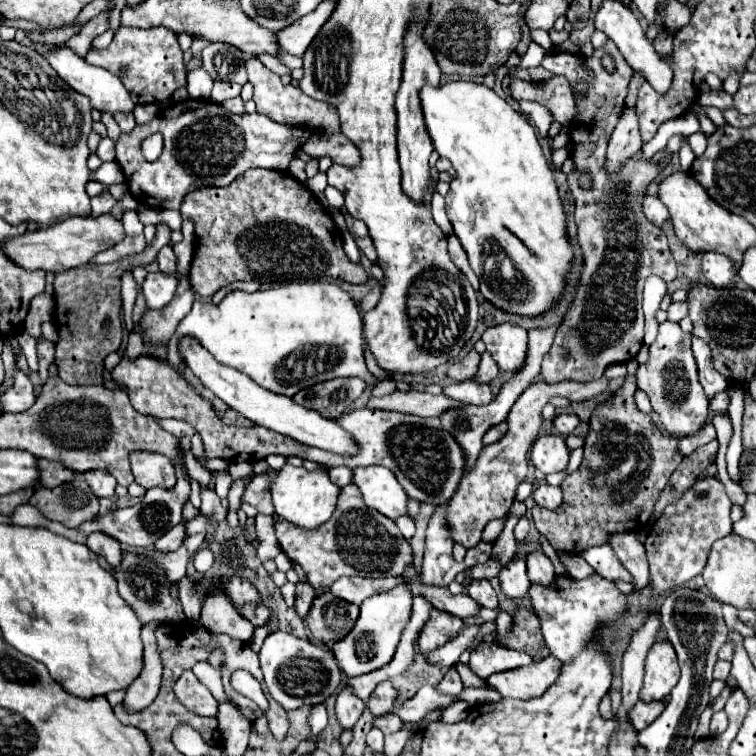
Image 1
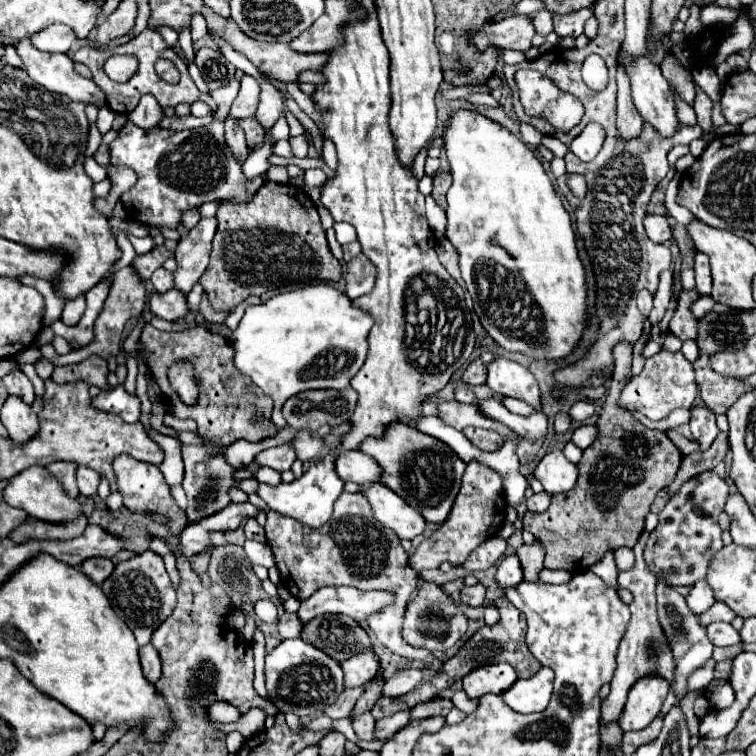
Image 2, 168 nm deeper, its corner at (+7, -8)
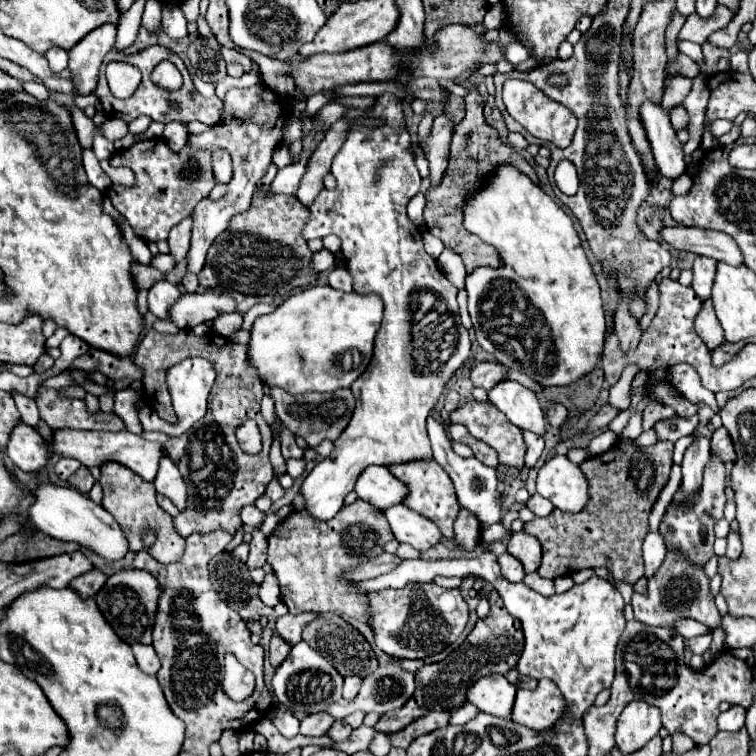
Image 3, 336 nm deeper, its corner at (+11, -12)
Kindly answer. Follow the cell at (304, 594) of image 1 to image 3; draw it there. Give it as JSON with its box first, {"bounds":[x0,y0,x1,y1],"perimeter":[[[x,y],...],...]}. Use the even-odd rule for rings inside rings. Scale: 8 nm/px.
{"bounds":[269,634,289,668],"perimeter":[[[275,634],[273,640],[271,640],[271,646],[269,646],[269,662],[271,662],[271,666],[273,668],[281,666],[281,660],[285,660],[285,656],[289,656],[289,644]]]}

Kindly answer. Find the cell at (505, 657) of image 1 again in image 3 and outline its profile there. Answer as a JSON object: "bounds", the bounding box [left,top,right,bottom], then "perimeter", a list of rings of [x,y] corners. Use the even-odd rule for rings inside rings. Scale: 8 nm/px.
{"bounds":[467,674,517,720],"perimeter":[[[491,674],[491,676],[477,680],[469,688],[467,700],[473,702],[481,712],[487,712],[503,720],[511,720],[515,692],[517,688],[505,676]]]}

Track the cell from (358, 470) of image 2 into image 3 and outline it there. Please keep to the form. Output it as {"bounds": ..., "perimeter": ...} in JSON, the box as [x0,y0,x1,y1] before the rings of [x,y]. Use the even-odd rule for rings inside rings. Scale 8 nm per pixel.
{"bounds":[355,466,407,510],"perimeter":[[[369,466],[355,484],[355,492],[361,500],[373,504],[377,510],[391,508],[401,504],[407,496],[407,488],[401,480],[397,480],[389,468],[383,466]]]}

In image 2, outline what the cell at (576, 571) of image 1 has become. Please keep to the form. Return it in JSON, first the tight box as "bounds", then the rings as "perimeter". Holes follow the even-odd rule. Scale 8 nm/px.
{"bounds":[539,570,573,584],"perimeter":[[[543,570],[541,574],[539,574],[539,578],[543,580],[543,582],[551,582],[551,584],[565,584],[565,582],[569,582],[571,578],[573,578],[573,574],[571,572],[565,572],[565,570]]]}

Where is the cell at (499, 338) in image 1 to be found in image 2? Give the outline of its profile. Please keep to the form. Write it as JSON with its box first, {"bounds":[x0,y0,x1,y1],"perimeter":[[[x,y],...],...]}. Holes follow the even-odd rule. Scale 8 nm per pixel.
{"bounds":[487,356,541,410],"perimeter":[[[497,356],[493,362],[487,364],[487,370],[487,386],[493,392],[525,400],[535,410],[541,410],[541,392],[537,380],[523,364]]]}

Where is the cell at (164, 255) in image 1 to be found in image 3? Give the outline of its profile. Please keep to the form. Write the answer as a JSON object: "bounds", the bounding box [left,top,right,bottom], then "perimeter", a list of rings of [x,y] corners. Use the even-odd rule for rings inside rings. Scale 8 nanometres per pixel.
{"bounds":[149,280,181,320],"perimeter":[[[161,280],[149,290],[149,310],[159,320],[169,320],[169,308],[179,300],[181,292],[175,284]]]}

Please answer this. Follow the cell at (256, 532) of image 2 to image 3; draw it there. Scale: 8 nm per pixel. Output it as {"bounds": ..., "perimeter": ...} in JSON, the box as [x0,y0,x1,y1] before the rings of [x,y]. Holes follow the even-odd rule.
{"bounds":[247,530,267,568],"perimeter":[[[253,530],[253,540],[251,540],[251,552],[249,552],[249,560],[247,566],[253,568],[261,568],[267,560],[267,536],[261,530]]]}

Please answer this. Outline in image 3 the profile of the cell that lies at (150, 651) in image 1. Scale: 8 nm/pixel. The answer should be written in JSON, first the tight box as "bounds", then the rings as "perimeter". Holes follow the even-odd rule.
{"bounds":[133,644,159,674],"perimeter":[[[133,644],[133,654],[135,654],[135,660],[137,660],[139,668],[145,674],[157,674],[157,670],[159,670],[159,658],[157,658],[157,654],[155,654],[155,650],[151,646]]]}

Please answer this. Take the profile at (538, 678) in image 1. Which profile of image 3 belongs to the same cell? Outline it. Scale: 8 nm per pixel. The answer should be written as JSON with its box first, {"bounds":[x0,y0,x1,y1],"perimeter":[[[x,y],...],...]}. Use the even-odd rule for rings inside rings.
{"bounds":[513,678,565,732],"perimeter":[[[543,678],[535,690],[517,690],[513,722],[535,732],[547,732],[565,716],[565,708],[561,690],[549,678]]]}

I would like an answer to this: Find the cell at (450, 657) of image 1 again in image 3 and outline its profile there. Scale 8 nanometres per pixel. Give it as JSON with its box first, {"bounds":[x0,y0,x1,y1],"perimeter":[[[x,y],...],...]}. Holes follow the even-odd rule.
{"bounds":[325,664,415,720],"perimeter":[[[381,664],[375,672],[363,678],[361,690],[353,702],[333,702],[325,712],[335,720],[349,716],[353,710],[363,712],[393,712],[403,708],[415,692],[413,674],[403,670],[399,664]]]}

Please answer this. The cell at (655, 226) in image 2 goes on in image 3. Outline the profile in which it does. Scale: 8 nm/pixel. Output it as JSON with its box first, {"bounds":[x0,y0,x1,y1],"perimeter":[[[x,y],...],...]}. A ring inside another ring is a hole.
{"bounds":[661,226,743,266],"perimeter":[[[665,226],[661,230],[661,240],[677,250],[695,252],[699,256],[715,258],[717,262],[741,266],[743,256],[737,248],[737,242],[723,232],[713,232],[705,228],[687,228],[687,226]]]}

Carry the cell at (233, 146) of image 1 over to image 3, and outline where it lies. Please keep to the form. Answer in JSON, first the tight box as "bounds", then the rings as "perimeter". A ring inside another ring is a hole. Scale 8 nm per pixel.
{"bounds":[105,138,215,242],"perimeter":[[[163,138],[139,140],[131,148],[113,154],[109,162],[111,166],[127,166],[135,174],[135,184],[131,188],[111,184],[105,190],[105,196],[111,200],[115,210],[127,218],[135,236],[145,242],[167,240],[169,230],[187,218],[195,204],[209,196],[215,184],[211,174],[211,152],[185,146],[181,154],[175,154]]]}

